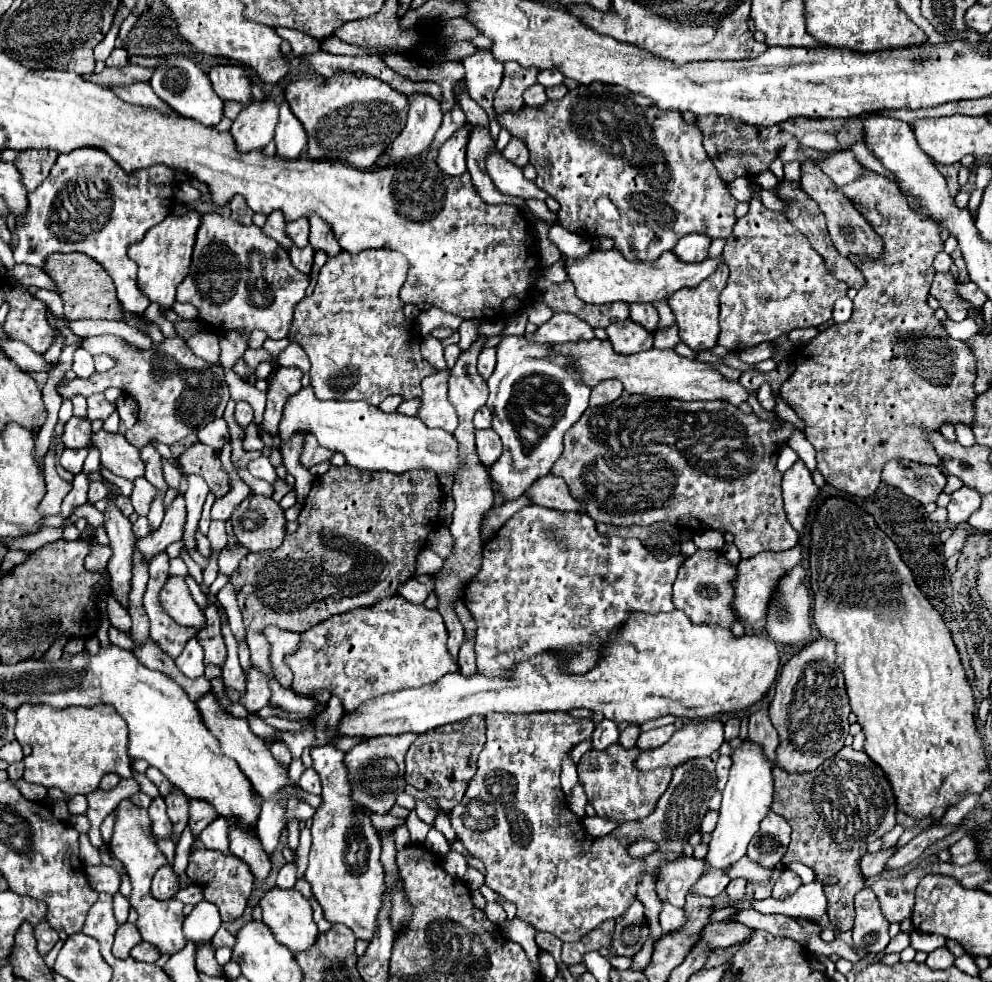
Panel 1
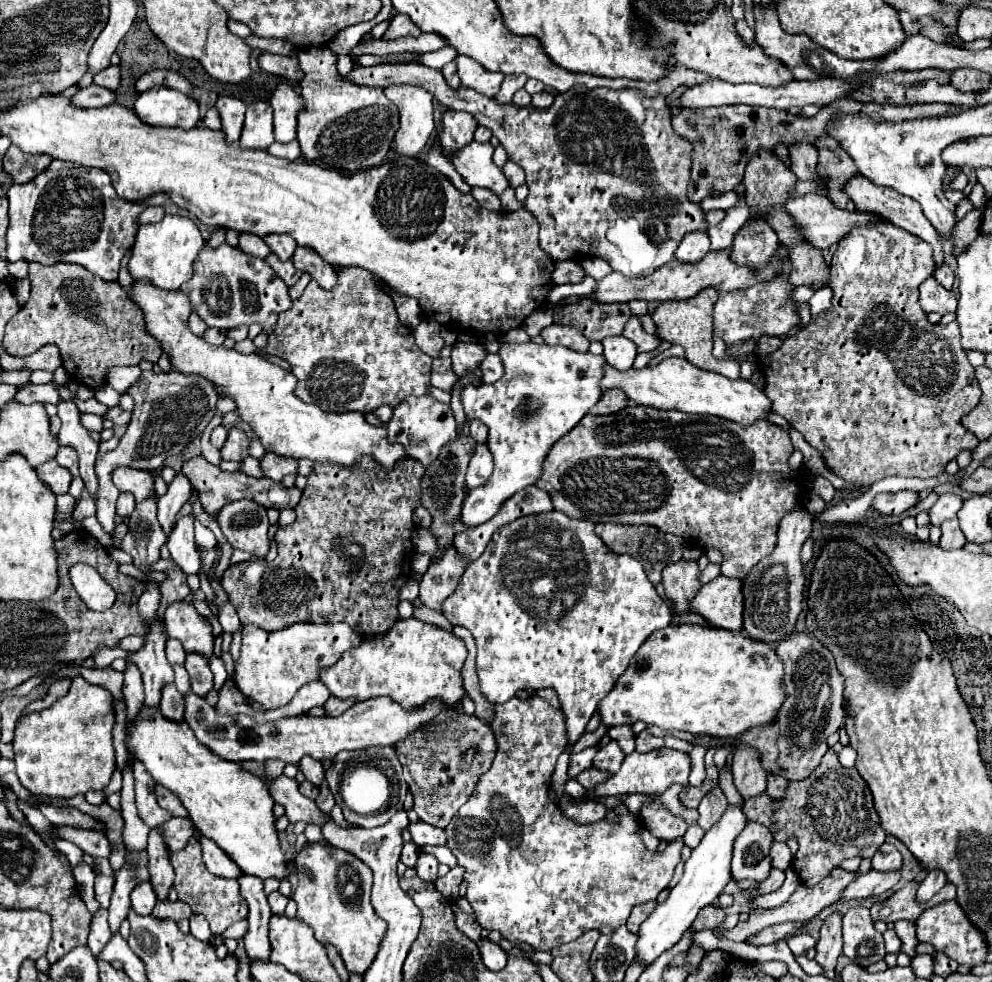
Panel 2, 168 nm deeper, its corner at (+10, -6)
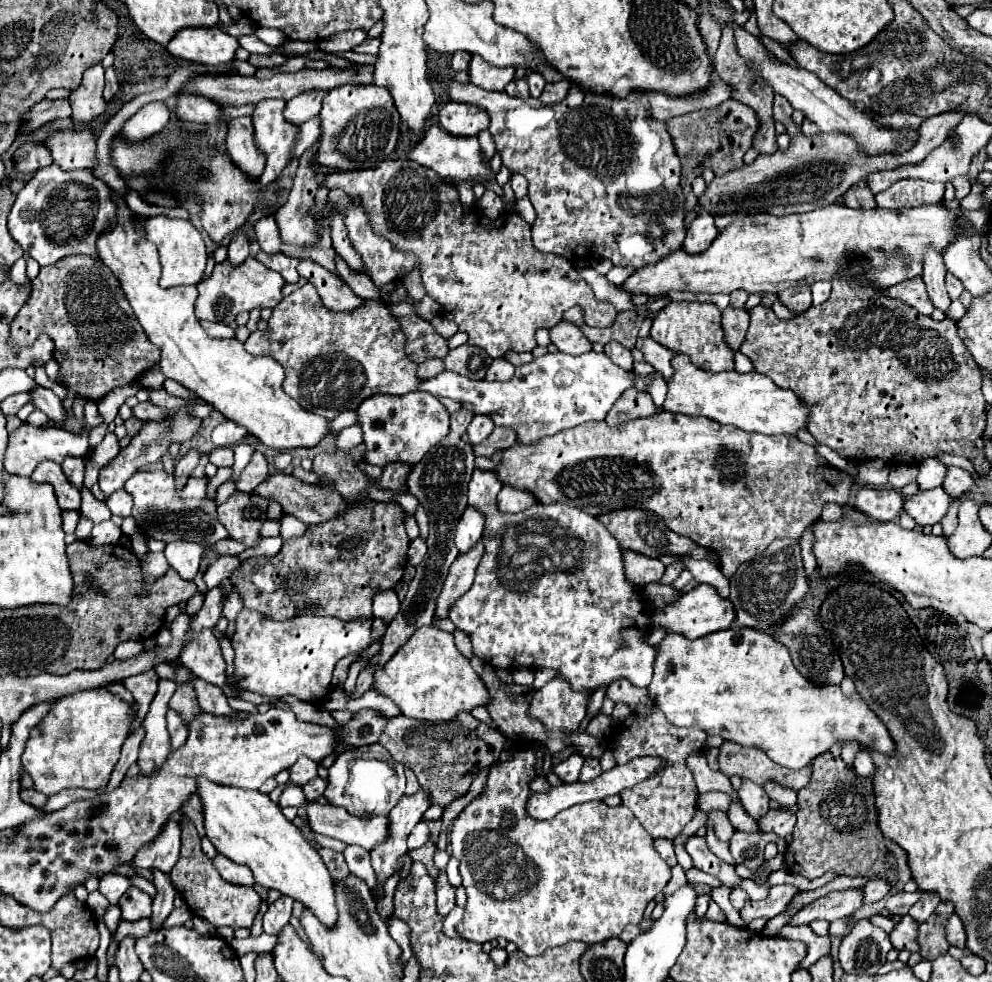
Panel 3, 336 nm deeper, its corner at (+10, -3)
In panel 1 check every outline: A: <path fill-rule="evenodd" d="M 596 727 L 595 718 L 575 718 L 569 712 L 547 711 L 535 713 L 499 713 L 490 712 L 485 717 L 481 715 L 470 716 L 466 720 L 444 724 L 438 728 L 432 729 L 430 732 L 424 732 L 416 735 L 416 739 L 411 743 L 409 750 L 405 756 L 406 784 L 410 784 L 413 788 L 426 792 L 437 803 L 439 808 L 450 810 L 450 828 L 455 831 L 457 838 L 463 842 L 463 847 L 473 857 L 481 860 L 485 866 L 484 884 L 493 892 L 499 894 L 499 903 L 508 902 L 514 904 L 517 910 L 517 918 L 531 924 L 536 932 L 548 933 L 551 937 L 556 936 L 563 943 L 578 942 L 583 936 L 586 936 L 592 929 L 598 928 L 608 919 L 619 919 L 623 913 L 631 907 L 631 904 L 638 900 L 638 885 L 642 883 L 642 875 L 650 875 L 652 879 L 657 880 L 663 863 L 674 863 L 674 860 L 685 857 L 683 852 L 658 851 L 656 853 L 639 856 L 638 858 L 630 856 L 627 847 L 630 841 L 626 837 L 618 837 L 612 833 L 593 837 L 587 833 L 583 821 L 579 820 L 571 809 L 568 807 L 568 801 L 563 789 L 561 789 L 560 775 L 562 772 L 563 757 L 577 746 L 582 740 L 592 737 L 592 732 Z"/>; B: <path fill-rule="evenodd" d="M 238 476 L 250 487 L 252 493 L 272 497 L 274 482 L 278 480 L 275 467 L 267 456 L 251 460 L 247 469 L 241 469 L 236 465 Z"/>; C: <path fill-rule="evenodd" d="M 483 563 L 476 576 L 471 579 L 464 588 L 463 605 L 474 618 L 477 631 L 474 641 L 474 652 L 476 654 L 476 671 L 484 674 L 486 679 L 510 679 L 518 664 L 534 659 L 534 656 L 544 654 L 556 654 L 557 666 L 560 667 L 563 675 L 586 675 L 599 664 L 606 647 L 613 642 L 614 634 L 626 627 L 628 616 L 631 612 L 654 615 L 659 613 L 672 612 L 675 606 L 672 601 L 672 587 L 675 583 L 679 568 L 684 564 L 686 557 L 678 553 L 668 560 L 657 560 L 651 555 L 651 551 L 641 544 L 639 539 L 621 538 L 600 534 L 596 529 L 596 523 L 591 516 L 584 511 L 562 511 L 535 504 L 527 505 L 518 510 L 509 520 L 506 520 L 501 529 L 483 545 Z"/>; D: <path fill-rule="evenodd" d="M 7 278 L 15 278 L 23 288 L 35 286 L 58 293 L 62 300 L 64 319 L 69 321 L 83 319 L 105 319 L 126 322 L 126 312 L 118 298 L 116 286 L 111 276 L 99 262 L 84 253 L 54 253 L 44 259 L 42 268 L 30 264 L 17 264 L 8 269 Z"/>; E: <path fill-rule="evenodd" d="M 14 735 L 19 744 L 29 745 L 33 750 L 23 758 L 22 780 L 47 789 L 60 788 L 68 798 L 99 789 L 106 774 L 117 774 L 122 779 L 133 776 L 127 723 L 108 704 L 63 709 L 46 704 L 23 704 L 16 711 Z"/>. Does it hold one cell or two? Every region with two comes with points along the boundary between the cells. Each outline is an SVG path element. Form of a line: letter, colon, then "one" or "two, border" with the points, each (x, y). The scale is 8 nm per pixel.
A: two, border (484, 717), (485, 740), (477, 758), (477, 770), (461, 799), (450, 811)
B: two, border (245, 469), (254, 476), (265, 479), (272, 485)
C: one
D: two, border (42, 268), (54, 283), (56, 291)
E: one

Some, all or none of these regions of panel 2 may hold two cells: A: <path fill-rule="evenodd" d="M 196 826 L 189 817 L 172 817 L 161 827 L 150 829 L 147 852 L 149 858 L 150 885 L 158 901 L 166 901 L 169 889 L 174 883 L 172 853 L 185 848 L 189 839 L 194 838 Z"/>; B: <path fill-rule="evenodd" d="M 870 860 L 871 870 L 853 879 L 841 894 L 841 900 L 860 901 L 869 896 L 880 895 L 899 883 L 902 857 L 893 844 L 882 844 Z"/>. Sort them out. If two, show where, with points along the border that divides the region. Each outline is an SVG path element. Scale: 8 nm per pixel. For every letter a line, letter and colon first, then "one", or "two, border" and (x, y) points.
A: two, border (160, 827), (164, 843), (172, 852)
B: two, border (871, 869), (882, 871), (899, 869)

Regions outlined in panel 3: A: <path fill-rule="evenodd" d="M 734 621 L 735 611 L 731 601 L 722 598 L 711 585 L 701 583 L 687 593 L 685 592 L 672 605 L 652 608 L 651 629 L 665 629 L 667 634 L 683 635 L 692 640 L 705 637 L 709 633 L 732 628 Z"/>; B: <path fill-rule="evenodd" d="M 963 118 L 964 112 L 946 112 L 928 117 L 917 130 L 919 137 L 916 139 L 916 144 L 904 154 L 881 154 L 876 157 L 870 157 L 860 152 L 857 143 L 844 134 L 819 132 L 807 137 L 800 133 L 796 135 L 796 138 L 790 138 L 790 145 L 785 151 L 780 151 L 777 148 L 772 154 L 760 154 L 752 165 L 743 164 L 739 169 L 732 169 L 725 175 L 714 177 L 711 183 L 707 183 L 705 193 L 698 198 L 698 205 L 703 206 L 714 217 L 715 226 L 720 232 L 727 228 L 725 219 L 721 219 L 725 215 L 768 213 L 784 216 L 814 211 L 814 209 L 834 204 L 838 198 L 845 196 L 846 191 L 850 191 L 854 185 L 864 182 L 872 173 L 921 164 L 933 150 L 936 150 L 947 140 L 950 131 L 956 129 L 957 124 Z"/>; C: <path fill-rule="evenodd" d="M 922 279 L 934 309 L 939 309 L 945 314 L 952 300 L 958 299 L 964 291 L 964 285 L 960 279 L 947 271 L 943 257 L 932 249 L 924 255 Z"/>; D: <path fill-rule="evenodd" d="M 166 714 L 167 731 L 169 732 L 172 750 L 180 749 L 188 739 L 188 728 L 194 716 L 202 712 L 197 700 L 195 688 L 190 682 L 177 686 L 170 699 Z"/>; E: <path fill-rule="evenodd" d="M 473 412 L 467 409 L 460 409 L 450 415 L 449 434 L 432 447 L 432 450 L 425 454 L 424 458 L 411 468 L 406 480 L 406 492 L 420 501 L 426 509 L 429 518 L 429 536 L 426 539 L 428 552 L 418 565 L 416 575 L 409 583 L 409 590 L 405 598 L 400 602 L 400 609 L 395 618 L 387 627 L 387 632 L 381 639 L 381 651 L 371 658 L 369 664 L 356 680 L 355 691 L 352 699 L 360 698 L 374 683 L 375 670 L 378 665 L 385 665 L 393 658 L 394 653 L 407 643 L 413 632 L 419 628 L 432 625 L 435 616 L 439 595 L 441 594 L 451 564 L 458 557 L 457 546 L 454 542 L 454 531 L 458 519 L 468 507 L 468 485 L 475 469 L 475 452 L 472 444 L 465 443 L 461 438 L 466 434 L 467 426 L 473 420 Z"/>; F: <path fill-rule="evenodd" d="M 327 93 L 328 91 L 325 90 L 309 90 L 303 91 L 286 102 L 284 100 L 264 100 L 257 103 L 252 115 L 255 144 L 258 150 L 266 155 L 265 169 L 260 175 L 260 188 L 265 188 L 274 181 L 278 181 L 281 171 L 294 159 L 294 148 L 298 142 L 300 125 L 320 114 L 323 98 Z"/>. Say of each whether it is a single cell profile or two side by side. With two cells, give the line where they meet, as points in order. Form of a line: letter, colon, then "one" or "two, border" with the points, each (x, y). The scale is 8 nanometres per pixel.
A: one
B: one
C: two, border (947, 271), (944, 276), (945, 289), (948, 296), (952, 299)
D: two, border (169, 708), (172, 708), (188, 727)
E: one
F: two, border (286, 102), (283, 116), (294, 125), (299, 126)

